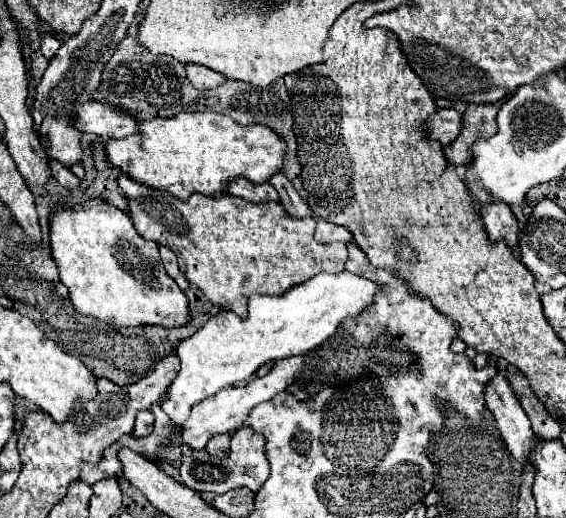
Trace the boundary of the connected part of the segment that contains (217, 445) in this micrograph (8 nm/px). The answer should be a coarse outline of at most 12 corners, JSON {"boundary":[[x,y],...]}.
{"boundary":[[217,435],[207,443],[211,457],[227,457],[231,435]]}

